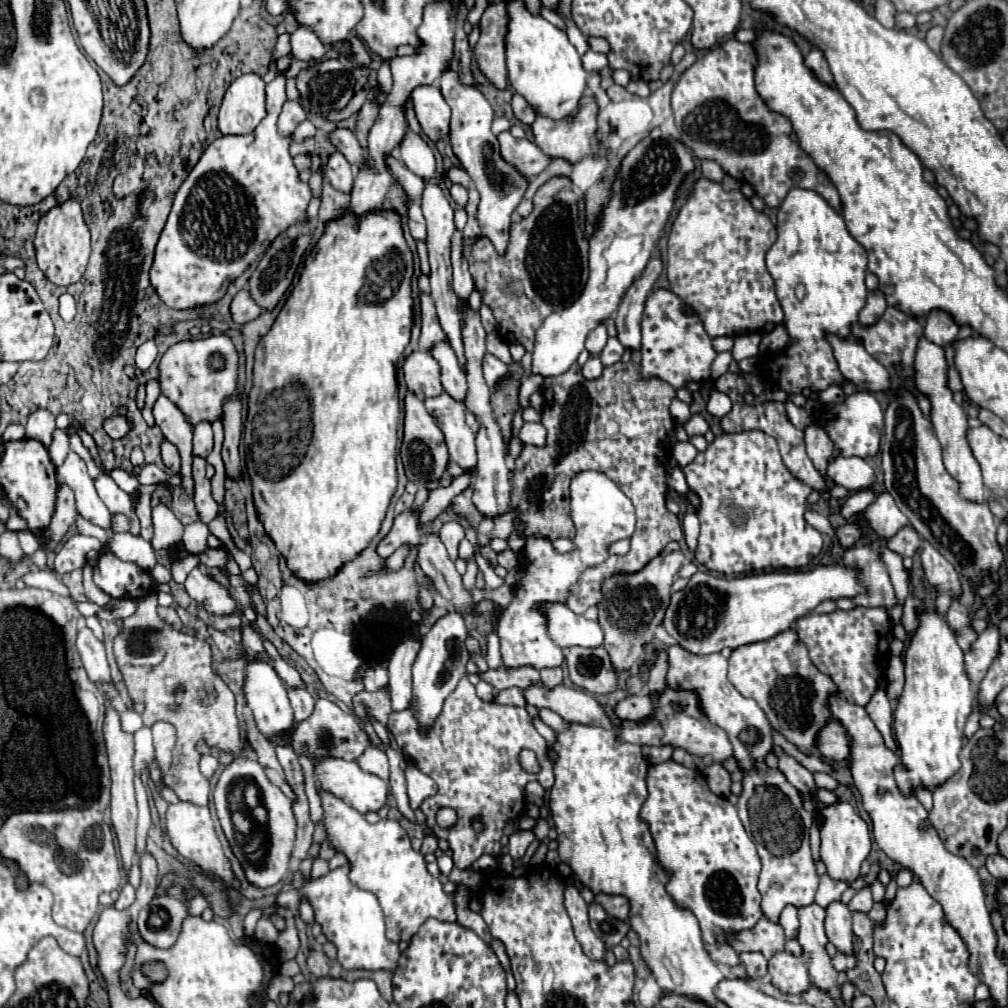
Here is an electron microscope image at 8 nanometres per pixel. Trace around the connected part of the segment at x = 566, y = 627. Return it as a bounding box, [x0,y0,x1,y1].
[540,604,604,648]

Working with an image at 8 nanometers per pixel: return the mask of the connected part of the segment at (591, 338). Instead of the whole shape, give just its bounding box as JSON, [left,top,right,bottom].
[586,324,608,356]

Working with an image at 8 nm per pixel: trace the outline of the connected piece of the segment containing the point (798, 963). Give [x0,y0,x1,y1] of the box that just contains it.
[768,952,812,994]

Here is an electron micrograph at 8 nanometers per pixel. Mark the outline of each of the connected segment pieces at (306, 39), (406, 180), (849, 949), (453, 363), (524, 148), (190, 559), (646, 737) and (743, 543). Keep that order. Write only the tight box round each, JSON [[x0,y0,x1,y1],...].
[[290,26,326,62],[388,158,424,198],[826,902,854,956],[430,342,468,400],[498,132,552,178],[172,554,198,584],[618,688,732,762],[682,430,822,574]]

